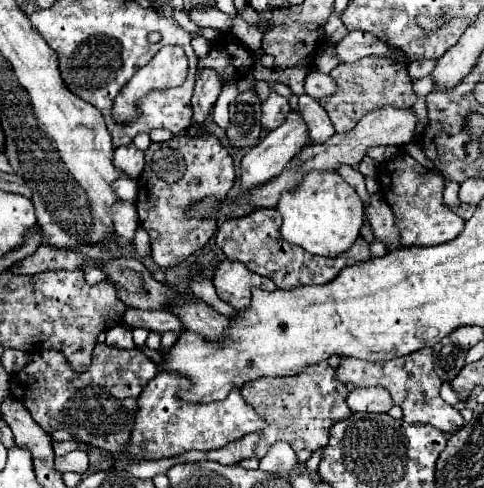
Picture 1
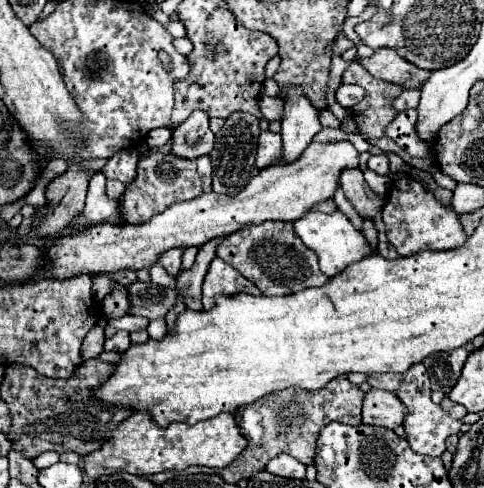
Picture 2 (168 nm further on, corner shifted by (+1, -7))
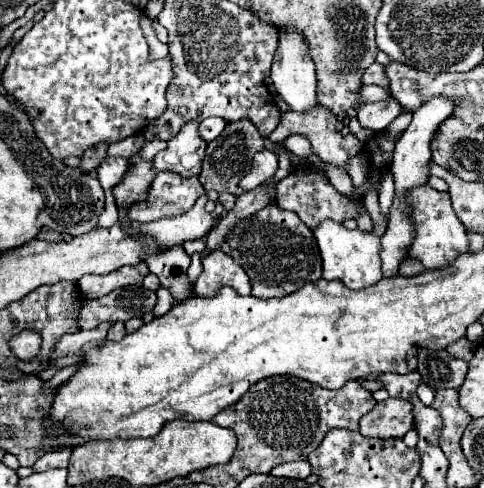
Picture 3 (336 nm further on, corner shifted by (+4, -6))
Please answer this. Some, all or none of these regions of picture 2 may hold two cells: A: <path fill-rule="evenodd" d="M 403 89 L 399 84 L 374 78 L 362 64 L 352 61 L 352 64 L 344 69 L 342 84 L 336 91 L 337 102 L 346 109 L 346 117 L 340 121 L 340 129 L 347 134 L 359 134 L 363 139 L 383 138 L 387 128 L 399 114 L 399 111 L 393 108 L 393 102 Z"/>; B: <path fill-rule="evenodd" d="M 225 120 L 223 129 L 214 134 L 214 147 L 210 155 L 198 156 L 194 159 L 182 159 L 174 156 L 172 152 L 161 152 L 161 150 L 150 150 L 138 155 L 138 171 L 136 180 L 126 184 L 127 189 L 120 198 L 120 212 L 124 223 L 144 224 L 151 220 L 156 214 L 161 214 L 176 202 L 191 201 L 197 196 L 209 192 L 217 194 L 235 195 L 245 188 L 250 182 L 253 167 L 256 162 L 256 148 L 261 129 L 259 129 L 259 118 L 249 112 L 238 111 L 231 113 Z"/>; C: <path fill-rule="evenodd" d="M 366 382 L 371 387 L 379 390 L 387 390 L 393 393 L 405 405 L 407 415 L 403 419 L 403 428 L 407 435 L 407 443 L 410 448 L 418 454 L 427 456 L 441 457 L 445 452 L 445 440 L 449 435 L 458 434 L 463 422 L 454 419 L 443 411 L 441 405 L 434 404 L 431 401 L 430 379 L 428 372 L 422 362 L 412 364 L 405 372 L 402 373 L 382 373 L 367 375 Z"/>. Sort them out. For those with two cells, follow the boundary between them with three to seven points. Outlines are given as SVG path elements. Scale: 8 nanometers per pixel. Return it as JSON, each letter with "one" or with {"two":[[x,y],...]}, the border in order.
{"A":{"two":[[342,83],[358,85],[365,93],[361,99],[346,109]]},"B":{"two":[[210,155],[212,168],[211,187],[213,190]]},"C":"one"}

